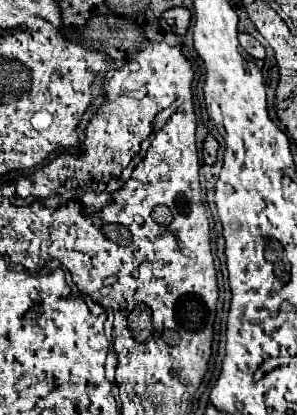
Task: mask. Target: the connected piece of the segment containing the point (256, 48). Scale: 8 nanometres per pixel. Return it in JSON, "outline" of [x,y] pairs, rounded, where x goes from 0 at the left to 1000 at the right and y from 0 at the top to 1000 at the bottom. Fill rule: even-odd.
{"outline":[[[805,82],[805,106],[811,106],[811,116],[838,135],[852,135],[852,140],[892,140],[892,116],[845,82]]]}

